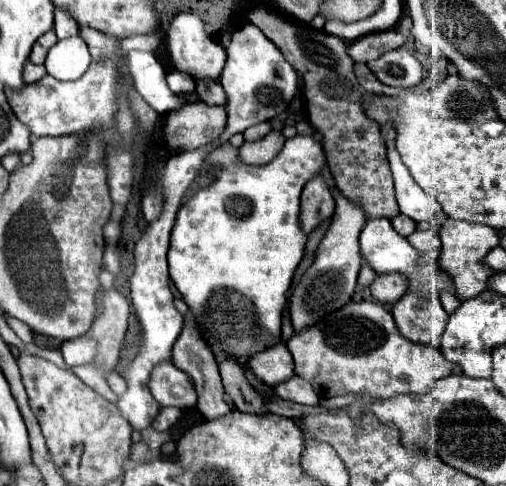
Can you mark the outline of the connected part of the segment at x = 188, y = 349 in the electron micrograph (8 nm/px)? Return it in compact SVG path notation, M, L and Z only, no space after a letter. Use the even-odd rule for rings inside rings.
M187 313L185 317L187 317L185 327L183 327L181 335L177 337L177 343L173 345L173 365L179 367L181 371L185 371L193 379L193 385L195 385L197 395L199 395L197 409L203 413L203 417L207 421L213 421L213 419L225 417L231 411L231 407L223 401L223 385L221 385L219 367L217 367L217 361L215 361L213 353L209 351L209 347L205 347L205 343L201 343L201 339L197 339L199 333L197 333L197 327L195 327L195 321L193 321L191 313Z

